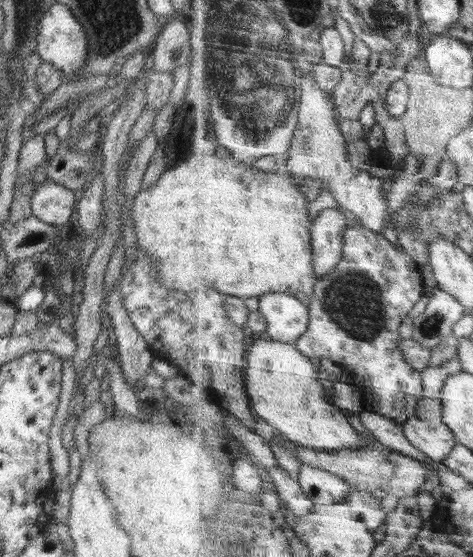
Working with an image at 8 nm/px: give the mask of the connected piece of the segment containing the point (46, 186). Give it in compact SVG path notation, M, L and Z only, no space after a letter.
M48 179L38 185L31 198L34 216L54 227L69 227L69 219L76 209L74 191Z

